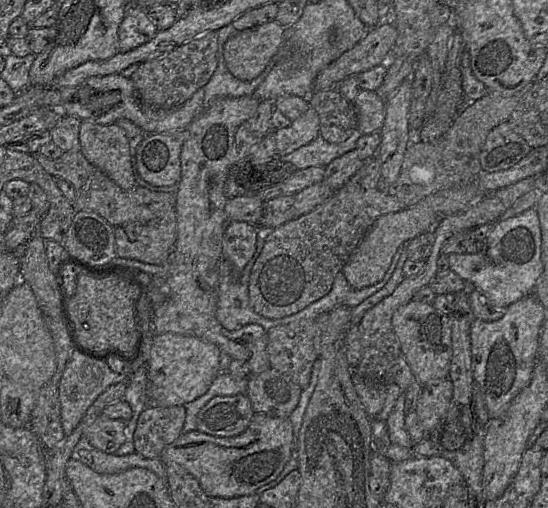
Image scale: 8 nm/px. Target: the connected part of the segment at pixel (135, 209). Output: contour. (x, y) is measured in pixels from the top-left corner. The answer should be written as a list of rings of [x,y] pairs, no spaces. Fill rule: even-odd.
[[[65,151],[59,158],[48,158],[41,153],[32,154],[40,165],[53,177],[63,178],[73,184],[75,190],[74,206],[77,210],[93,211],[99,214],[110,225],[116,227],[129,222],[147,221],[163,216],[175,209],[176,195],[168,192],[155,192],[136,186],[123,190],[105,173],[91,164],[80,151]]]

